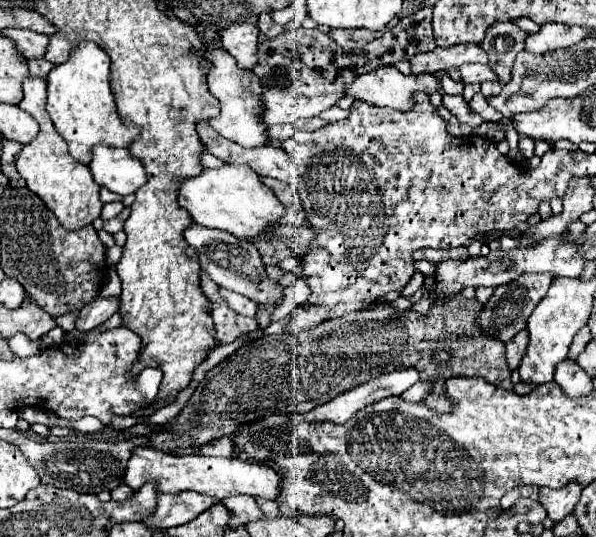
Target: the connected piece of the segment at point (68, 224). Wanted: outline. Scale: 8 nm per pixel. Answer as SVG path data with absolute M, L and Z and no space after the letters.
M28 78L24 80L24 100L18 104L24 112L34 116L40 124L40 132L36 138L26 144L16 160L16 168L20 176L26 180L28 188L42 198L48 210L54 212L54 216L60 220L60 226L66 230L76 230L92 224L102 210L102 200L98 196L100 186L92 180L92 174L88 166L74 160L68 152L66 140L56 132L48 112L46 112L46 82L40 78Z

